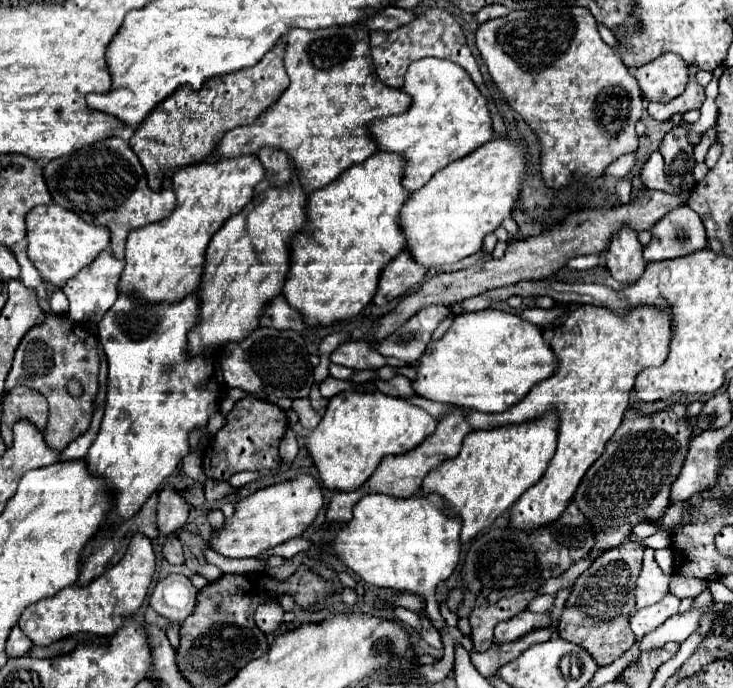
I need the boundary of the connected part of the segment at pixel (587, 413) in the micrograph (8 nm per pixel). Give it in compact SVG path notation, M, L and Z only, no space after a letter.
M582 305L576 311L570 313L570 317L566 319L566 323L562 327L558 327L558 331L554 333L554 339L550 343L556 361L558 361L558 369L544 381L540 381L538 385L534 385L530 389L530 393L512 409L498 413L498 415L484 415L480 411L470 411L468 413L468 421L472 423L474 429L492 429L496 425L508 425L508 423L526 423L526 421L534 421L538 417L542 417L544 413L556 413L558 415L558 447L556 447L556 455L550 461L548 471L544 473L542 481L536 483L532 489L528 489L510 509L510 525L512 529L524 529L526 533L530 533L534 527L542 527L548 523L554 523L568 507L568 503L572 501L582 477L586 475L586 471L590 469L592 461L596 461L602 453L606 443L610 441L610 437L614 435L614 431L620 427L624 413L628 409L628 399L630 399L630 391L634 387L634 379L636 375L646 369L646 367L658 367L662 365L662 361L668 355L668 341L672 337L672 329L670 329L670 313L668 309L652 309L652 307L634 307L630 309L624 317L612 313L610 309L604 307L596 307L596 305Z

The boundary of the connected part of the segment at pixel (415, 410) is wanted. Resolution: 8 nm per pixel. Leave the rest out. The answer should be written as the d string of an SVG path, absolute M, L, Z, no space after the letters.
M342 391L330 399L320 425L314 431L302 431L302 439L324 487L330 491L354 491L376 471L386 455L412 451L434 427L436 419L432 415L404 399L380 391Z

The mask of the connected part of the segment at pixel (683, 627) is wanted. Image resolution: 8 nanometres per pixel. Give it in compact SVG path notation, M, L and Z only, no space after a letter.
M712 605L706 607L706 609L690 609L690 611L682 613L682 615L670 617L670 619L668 619L666 623L662 623L658 629L654 629L654 631L648 633L646 637L638 639L642 651L648 651L648 649L652 649L652 647L660 647L660 645L664 645L664 643L668 643L668 641L678 641L678 643L682 643L686 637L690 637L690 635L698 629L698 623L700 623L702 613L706 613L706 611L710 611L710 609L712 609Z

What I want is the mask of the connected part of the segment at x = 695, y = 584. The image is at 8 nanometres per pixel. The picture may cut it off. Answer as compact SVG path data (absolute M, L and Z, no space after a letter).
M674 573L670 579L670 593L674 597L680 597L680 599L686 599L686 597L696 599L706 589L706 585L708 585L706 581L684 579L684 577L676 577L676 573Z

